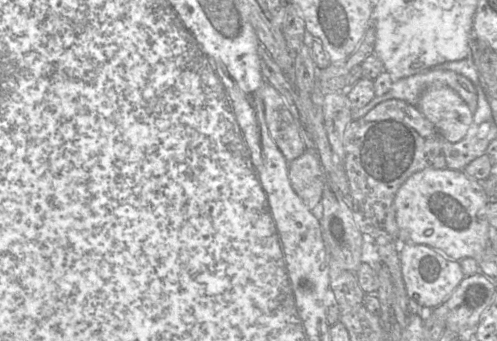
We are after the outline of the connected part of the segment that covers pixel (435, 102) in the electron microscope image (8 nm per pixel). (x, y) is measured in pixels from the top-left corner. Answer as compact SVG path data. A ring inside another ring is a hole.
M431 85L421 95L417 107L433 124L442 139L451 143L462 140L473 121L473 113L460 95L445 85Z

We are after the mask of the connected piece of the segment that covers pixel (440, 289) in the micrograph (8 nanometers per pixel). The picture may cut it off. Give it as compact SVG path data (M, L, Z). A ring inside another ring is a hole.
M401 242L400 261L405 289L409 298L409 311L417 313L422 319L432 309L441 305L465 278L459 261L448 259L440 251L426 244Z

